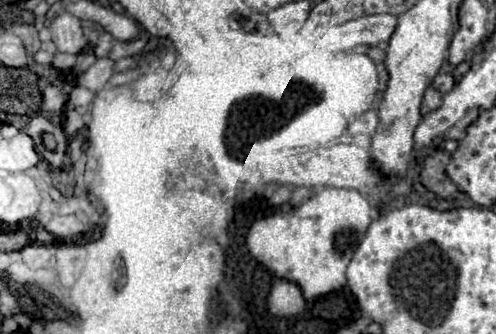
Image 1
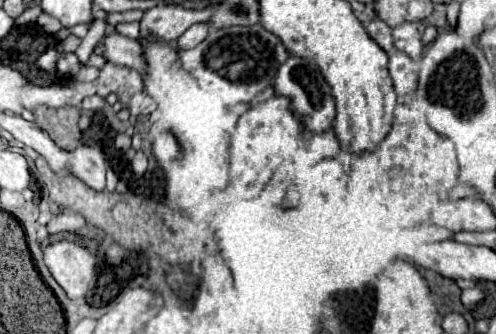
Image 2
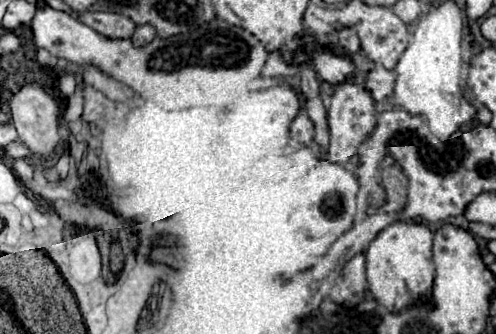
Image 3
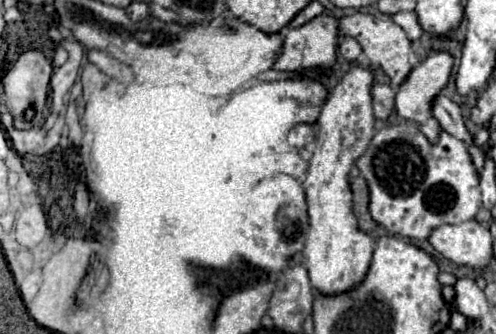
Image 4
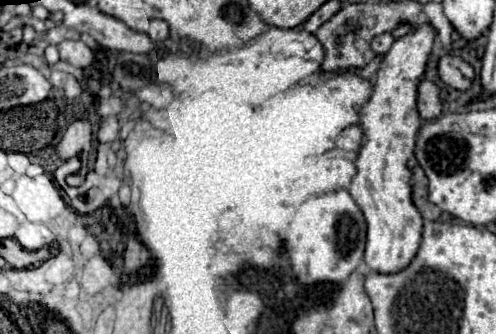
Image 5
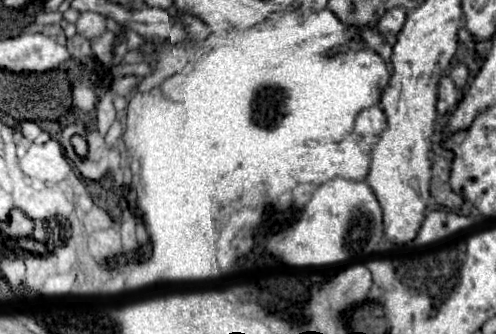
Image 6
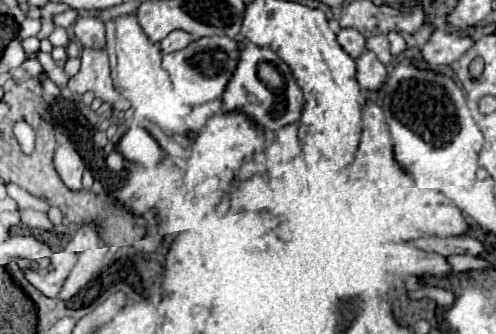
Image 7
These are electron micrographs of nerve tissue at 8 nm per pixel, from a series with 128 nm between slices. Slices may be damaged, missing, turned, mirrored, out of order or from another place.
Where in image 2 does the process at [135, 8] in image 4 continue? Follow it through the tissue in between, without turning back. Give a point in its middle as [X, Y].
[192, 37]

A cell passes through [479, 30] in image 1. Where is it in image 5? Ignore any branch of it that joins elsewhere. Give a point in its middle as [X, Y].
[469, 0]

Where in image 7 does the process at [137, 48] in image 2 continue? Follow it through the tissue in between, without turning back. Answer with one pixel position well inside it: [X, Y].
[91, 32]

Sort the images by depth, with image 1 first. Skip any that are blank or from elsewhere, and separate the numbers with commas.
1, 6, 5, 4, 3, 2, 7

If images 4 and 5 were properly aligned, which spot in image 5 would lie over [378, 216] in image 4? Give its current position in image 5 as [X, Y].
[430, 207]

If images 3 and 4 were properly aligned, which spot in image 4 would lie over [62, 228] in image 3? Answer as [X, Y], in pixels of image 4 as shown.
[42, 197]

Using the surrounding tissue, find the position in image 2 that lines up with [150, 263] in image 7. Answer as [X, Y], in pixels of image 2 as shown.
[169, 271]

